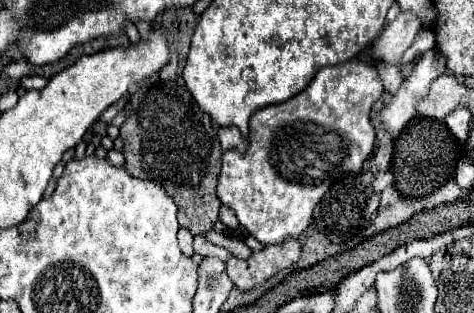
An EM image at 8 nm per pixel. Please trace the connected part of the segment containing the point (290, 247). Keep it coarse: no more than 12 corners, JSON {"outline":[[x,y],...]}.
{"outline":[[300,241],[270,245],[248,261],[232,257],[226,271],[242,293],[292,267]]}

